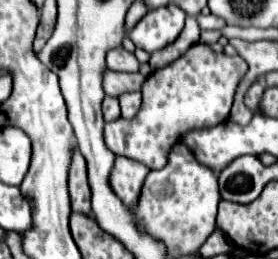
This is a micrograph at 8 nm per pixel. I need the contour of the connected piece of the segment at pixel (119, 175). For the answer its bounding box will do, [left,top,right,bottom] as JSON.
[112,157,148,205]

